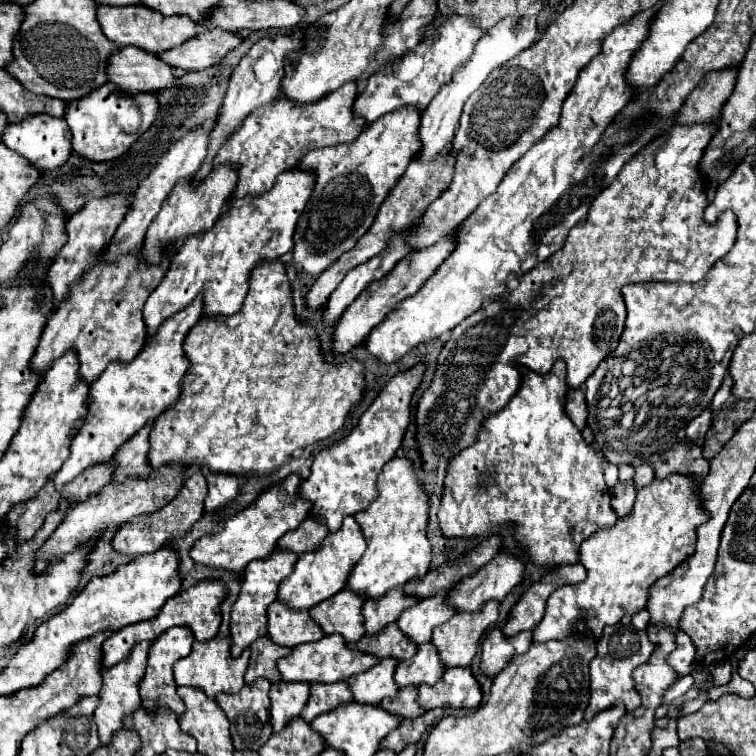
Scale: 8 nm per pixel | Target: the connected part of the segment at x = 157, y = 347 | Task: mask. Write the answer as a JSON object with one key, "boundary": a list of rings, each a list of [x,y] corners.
{"boundary":[[[195,300],[191,308],[183,308],[175,316],[167,318],[163,328],[159,328],[155,334],[155,340],[145,344],[135,360],[127,364],[109,364],[103,376],[91,384],[91,402],[85,424],[71,440],[71,454],[67,462],[53,476],[59,490],[85,468],[113,458],[119,446],[141,430],[147,420],[157,420],[157,416],[161,416],[179,398],[179,382],[191,366],[187,356],[183,356],[183,340],[187,332],[201,320],[201,316],[203,300]]]}

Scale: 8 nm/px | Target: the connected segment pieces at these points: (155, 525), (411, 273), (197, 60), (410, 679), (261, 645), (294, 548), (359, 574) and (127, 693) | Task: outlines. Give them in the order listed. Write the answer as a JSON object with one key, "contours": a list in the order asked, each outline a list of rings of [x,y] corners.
{"contours":[[[[195,470],[183,484],[181,492],[165,506],[161,508],[159,512],[151,514],[151,516],[137,516],[135,520],[123,524],[115,538],[113,538],[113,548],[119,552],[119,554],[125,554],[125,556],[141,556],[141,554],[153,554],[157,552],[163,544],[169,544],[173,538],[177,536],[183,536],[201,516],[203,516],[203,502],[207,498],[207,480],[205,480],[205,474],[201,470]]],[[[449,232],[447,236],[443,236],[443,240],[439,240],[439,244],[433,244],[431,248],[419,248],[419,252],[415,252],[415,256],[411,256],[411,260],[407,260],[407,258],[399,260],[387,276],[371,282],[353,300],[353,304],[343,312],[343,316],[335,328],[333,352],[337,352],[337,354],[347,352],[353,346],[357,346],[359,342],[363,342],[363,336],[367,336],[367,332],[371,332],[371,328],[375,328],[375,324],[383,322],[387,318],[387,314],[391,312],[391,308],[395,308],[407,296],[413,296],[425,284],[425,280],[435,272],[435,268],[451,254],[451,248],[455,248],[455,244],[451,244],[451,232]]],[[[219,28],[203,30],[203,32],[199,32],[199,36],[193,36],[191,40],[187,40],[187,44],[179,44],[179,48],[171,48],[171,52],[161,52],[157,56],[163,56],[163,60],[167,60],[167,64],[171,64],[173,68],[181,68],[185,72],[197,72],[197,70],[205,70],[205,68],[217,64],[239,42],[241,42],[241,38],[233,32],[219,30]]],[[[427,642],[419,644],[419,650],[411,660],[403,660],[403,664],[397,666],[395,682],[399,688],[435,684],[443,676],[443,672],[445,668],[443,662],[439,660],[439,652],[435,652],[435,646]]],[[[269,636],[255,640],[255,644],[251,644],[251,660],[245,674],[245,682],[251,684],[255,682],[255,678],[261,678],[261,676],[271,682],[281,680],[279,670],[277,670],[277,660],[287,656],[289,652],[291,652],[289,648],[275,644]]],[[[309,516],[307,520],[303,520],[303,524],[299,524],[299,528],[295,528],[279,538],[279,548],[291,550],[295,554],[303,554],[303,552],[315,550],[327,534],[329,534],[327,528],[323,528],[323,524],[319,524],[319,520]]],[[[393,458],[381,470],[377,490],[379,498],[363,512],[355,514],[355,520],[365,534],[367,550],[355,564],[347,582],[349,590],[365,592],[365,596],[373,600],[379,600],[395,586],[403,586],[413,578],[425,576],[431,564],[431,542],[427,540],[429,496],[421,488],[411,462],[407,458]]],[[[139,642],[135,644],[135,650],[131,650],[131,654],[127,656],[127,660],[107,668],[101,672],[103,678],[103,686],[99,690],[99,704],[93,712],[93,720],[99,728],[99,738],[101,744],[109,744],[113,738],[113,732],[119,730],[123,726],[123,716],[131,714],[133,710],[137,710],[141,706],[141,696],[139,696],[139,682],[145,674],[145,664],[147,664],[147,650],[149,650],[151,642]]]]}

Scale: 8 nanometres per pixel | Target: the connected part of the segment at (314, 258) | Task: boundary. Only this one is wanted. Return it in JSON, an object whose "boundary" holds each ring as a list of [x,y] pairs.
{"boundary":[[[399,108],[375,120],[351,144],[307,152],[299,168],[313,170],[317,180],[313,196],[297,222],[293,258],[287,262],[287,268],[301,268],[303,278],[317,278],[343,252],[357,244],[373,224],[381,202],[397,184],[399,176],[403,176],[415,152],[419,152],[419,120],[421,112],[415,112],[415,108]]]}

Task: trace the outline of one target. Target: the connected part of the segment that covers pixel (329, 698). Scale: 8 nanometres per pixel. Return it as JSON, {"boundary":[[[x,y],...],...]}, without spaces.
{"boundary":[[[339,680],[339,684],[311,684],[311,696],[301,712],[301,718],[311,722],[315,716],[329,712],[349,700],[353,700],[353,696],[345,680]]]}

